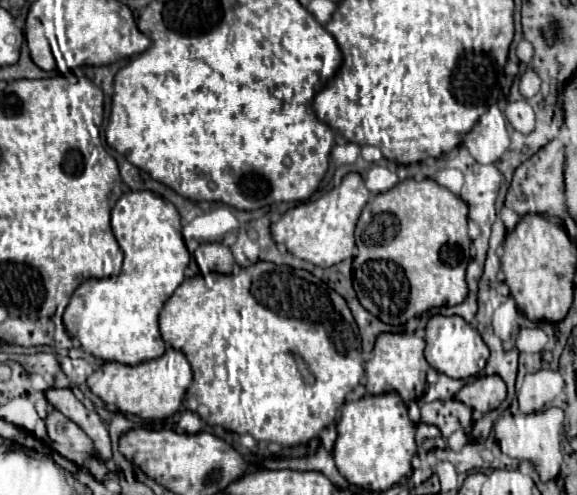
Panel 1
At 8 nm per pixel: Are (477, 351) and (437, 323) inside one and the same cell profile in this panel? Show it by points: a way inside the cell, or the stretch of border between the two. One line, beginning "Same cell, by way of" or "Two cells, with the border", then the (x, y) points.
Same cell, by way of (473, 353), (470, 343), (450, 339), (447, 325)

